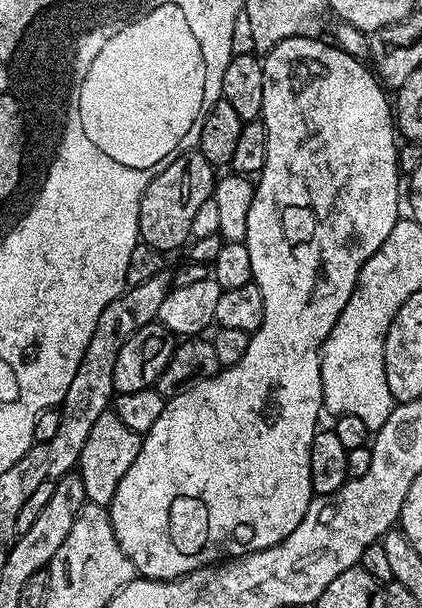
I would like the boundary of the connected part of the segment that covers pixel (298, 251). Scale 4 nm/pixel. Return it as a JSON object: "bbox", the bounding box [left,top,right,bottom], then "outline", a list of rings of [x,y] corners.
{"bbox":[109,35,401,579],"outline":[[[292,35],[290,39],[281,41],[264,54],[261,59],[265,81],[261,120],[267,131],[267,156],[263,170],[257,175],[257,182],[254,184],[245,242],[249,249],[252,280],[255,286],[261,289],[261,301],[265,301],[265,317],[251,335],[249,349],[245,349],[245,357],[241,357],[241,361],[237,361],[235,367],[224,367],[213,378],[201,381],[185,389],[185,393],[164,402],[161,417],[157,417],[153,429],[149,429],[142,436],[143,444],[137,453],[137,461],[133,461],[133,465],[129,465],[129,473],[121,477],[121,485],[117,485],[117,493],[111,502],[109,514],[117,541],[142,578],[179,579],[182,575],[196,571],[198,567],[214,564],[224,557],[238,557],[269,549],[285,541],[285,537],[289,537],[289,533],[293,533],[293,529],[301,525],[301,517],[305,517],[305,509],[309,509],[311,504],[313,492],[309,477],[309,449],[320,426],[319,411],[324,410],[323,382],[319,364],[323,342],[329,337],[333,325],[337,325],[337,317],[341,317],[341,309],[345,309],[365,261],[369,261],[369,257],[373,257],[373,253],[377,253],[377,249],[385,245],[385,237],[389,237],[393,225],[401,217],[399,151],[395,148],[397,128],[393,118],[392,100],[389,95],[387,99],[388,92],[384,84],[362,58],[345,53],[334,42],[323,42],[322,38]]]}

